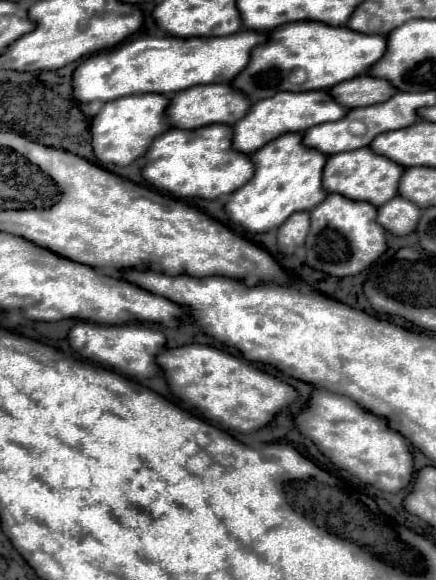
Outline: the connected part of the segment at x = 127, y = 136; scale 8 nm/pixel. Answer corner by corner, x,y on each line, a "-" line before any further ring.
133,94
107,102
91,124
91,142
95,156
103,164
117,166
129,166
131,162
141,158
143,150
147,150
147,142
167,130
167,122
163,122
163,106
167,106
167,96
163,94

